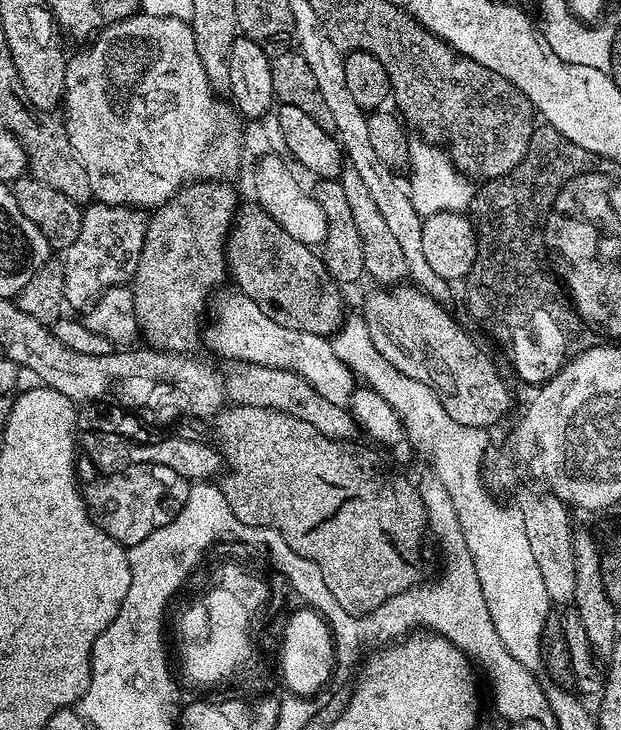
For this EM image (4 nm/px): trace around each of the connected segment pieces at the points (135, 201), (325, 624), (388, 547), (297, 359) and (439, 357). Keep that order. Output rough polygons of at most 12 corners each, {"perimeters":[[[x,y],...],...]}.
{"perimeters":[[[137,14],[67,61],[68,141],[102,204],[232,178],[191,23]],[[321,606],[292,608],[284,665],[306,702],[335,694],[338,632]],[[215,417],[237,525],[364,614],[421,582],[427,508],[373,449]],[[220,296],[206,336],[232,362],[298,374],[326,402],[354,373],[329,337],[278,326],[249,296]],[[380,286],[378,354],[446,414],[491,429],[512,408],[496,364],[433,296]]]}

